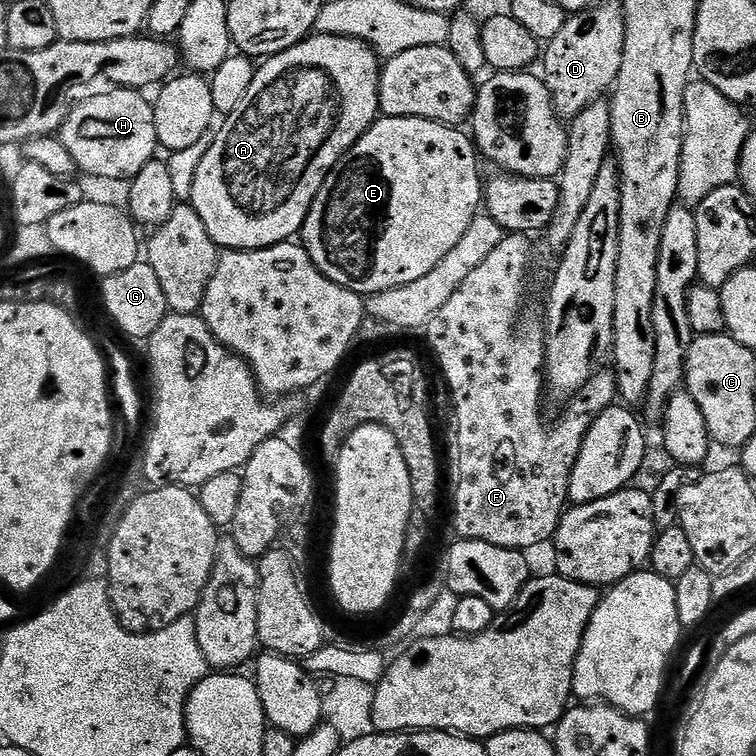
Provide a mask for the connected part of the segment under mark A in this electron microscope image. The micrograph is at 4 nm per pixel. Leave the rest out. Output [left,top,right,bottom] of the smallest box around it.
[190,34,381,250]

